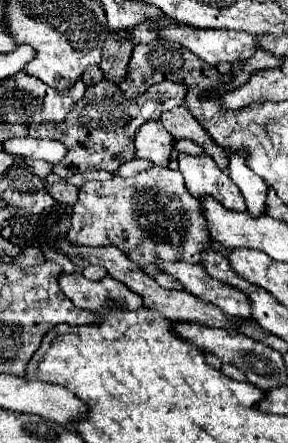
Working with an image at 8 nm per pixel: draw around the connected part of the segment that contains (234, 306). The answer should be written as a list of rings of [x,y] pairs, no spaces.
[[[158,262],[158,266],[170,274],[172,278],[176,278],[178,282],[182,282],[186,286],[186,292],[194,294],[196,298],[218,306],[224,314],[234,316],[234,318],[252,318],[252,308],[250,308],[250,298],[238,290],[232,288],[220,280],[210,278],[202,264],[186,264],[186,262]]]

